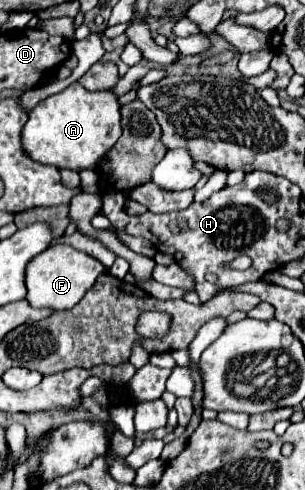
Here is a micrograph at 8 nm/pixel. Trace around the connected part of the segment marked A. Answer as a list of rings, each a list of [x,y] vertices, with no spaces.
[[[72,82],[66,90],[48,96],[30,112],[30,118],[22,130],[22,146],[26,154],[40,164],[80,172],[84,168],[96,168],[96,162],[108,154],[120,134],[122,124],[116,96],[110,90],[88,92],[78,82]]]

